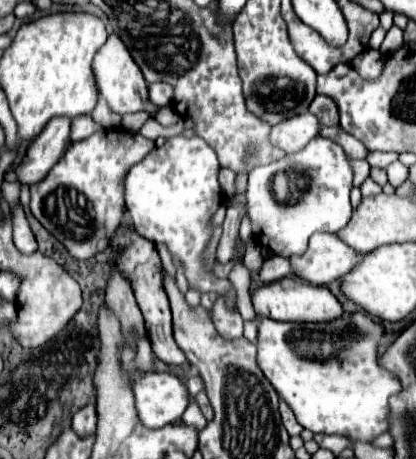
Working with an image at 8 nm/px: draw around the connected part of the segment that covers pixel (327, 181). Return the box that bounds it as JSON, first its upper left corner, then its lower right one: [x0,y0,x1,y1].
[248,137,352,257]

